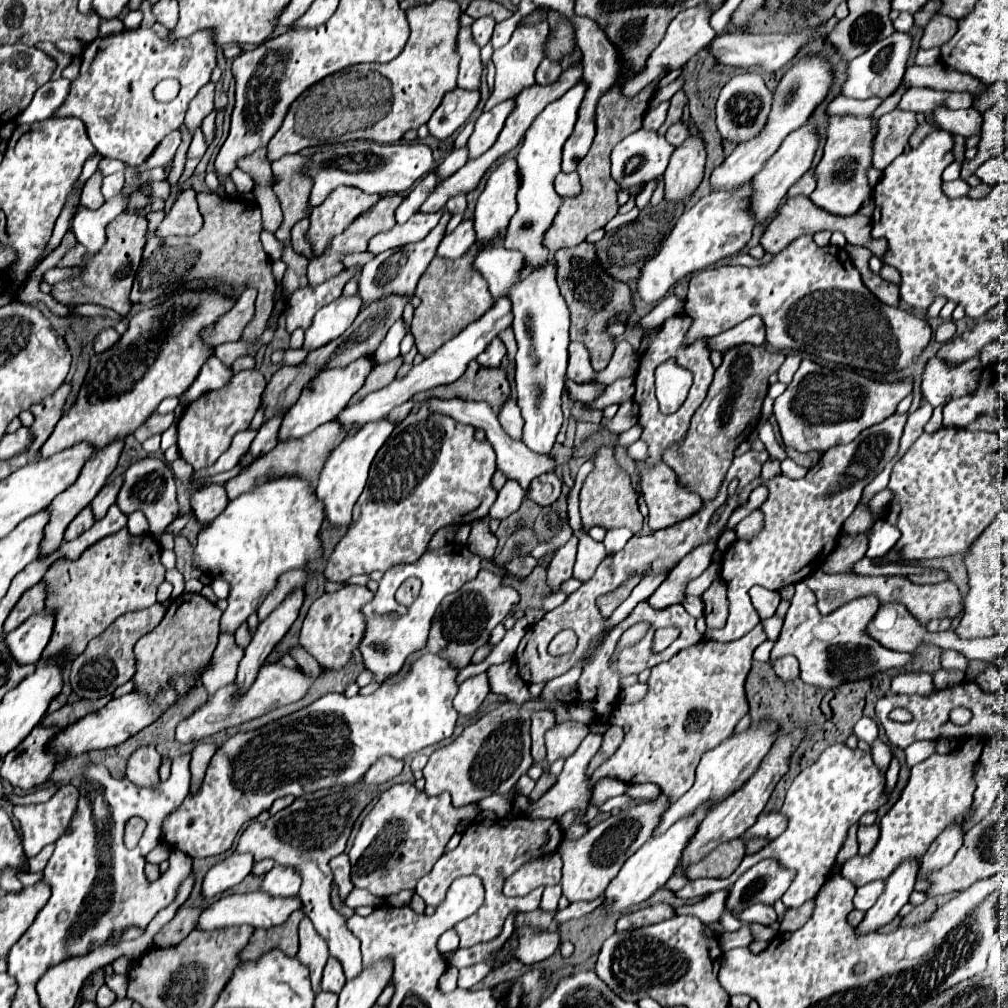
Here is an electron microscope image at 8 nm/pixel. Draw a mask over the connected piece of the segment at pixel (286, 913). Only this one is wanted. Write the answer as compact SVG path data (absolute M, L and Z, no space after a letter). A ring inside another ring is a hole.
M266 891L246 893L246 895L224 895L220 901L212 903L202 915L198 929L216 929L216 927L232 927L232 925L252 925L252 927L274 927L282 925L296 909L302 909L302 901L298 897L272 897Z

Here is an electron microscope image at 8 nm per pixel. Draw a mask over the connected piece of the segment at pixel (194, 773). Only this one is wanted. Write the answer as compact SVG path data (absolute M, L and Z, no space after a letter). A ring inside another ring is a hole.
M198 743L192 749L190 761L190 793L196 794L198 789L200 789L202 775L204 775L204 771L206 771L206 767L208 767L214 753L216 753L216 745L212 745L212 743Z

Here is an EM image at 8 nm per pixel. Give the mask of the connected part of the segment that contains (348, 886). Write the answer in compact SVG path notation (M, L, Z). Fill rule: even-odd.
M342 853L342 855L334 857L330 861L330 869L334 873L334 883L338 885L338 893L340 893L340 899L344 903L346 897L350 895L350 891L354 889L354 885L350 881L350 861L348 861L348 855Z

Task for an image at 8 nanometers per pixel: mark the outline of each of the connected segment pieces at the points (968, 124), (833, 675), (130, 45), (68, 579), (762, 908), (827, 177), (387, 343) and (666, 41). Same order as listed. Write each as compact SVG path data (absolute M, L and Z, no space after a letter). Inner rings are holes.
M936 107L934 109L934 121L950 133L958 133L962 137L972 137L980 135L980 125L982 125L982 115L978 111L962 109L962 111L950 111L948 107Z
M800 581L796 583L796 593L786 613L780 639L774 643L770 661L782 655L794 655L798 661L810 661L810 685L822 687L822 689L834 689L842 683L858 681L878 671L910 665L912 653L888 651L882 645L874 643L864 633L866 625L876 615L878 607L880 607L880 601L876 597L858 597L824 617L816 609L812 591L806 587L804 581Z
M140 27L134 31L122 31L118 35L94 39L94 43L88 43L86 49L82 51L80 75L70 83L68 97L54 111L54 117L78 117L86 125L88 137L100 155L118 159L130 167L140 167L154 151L154 147L168 133L174 131L166 127L174 127L174 123L178 123L176 127L180 127L184 123L188 103L198 93L198 89L210 81L210 73L216 67L216 53L218 53L218 47L214 45L212 35L214 35L212 31L198 31L186 39L170 41L170 39L158 37L152 29ZM166 77L176 77L180 81L180 93L170 103L158 103L152 91Z
M120 529L118 533L100 539L92 547L88 547L78 561L58 561L50 567L50 571L44 575L44 583L48 585L48 597L46 597L46 607L56 609L56 623L54 623L54 633L44 649L42 657L52 657L62 649L68 649L70 659L76 659L86 645L98 637L102 631L106 631L120 615L126 611L138 611L146 609L156 603L156 589L164 581L164 567L160 563L160 553L162 547L156 543L150 535L134 537L128 533L128 529Z
M760 903L746 907L746 911L740 911L734 917L738 921L742 921L742 923L760 923L760 925L772 925L772 923L776 923L776 911L774 911L774 907L766 907L766 905L760 905Z
M832 115L828 125L828 141L824 147L824 157L816 167L818 187L812 191L810 201L820 209L848 217L854 215L860 207L860 195L872 195L872 187L866 179L866 169L872 165L872 145L874 145L872 121L852 117L852 115Z
M401 317L389 329L386 337L375 351L375 359L378 363L385 363L400 355L400 343L406 334L406 328Z
M702 3L702 5L698 5L698 7L692 7L692 9L682 11L678 17L674 17L672 23L670 23L670 27L668 27L668 31L666 31L666 35L664 35L664 39L662 39L662 43L660 43L660 45L656 47L656 51L650 55L646 69L644 69L640 75L636 75L636 79L632 79L632 81L626 83L626 89L624 89L626 95L636 95L642 87L646 87L650 81L654 81L664 69L666 69L666 71L678 69L678 67L684 65L692 55L696 55L702 47L706 47L706 45L716 37L714 29L710 27L710 17L712 17L712 13L714 13L712 5Z

